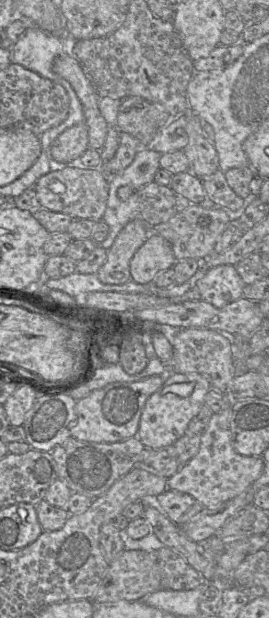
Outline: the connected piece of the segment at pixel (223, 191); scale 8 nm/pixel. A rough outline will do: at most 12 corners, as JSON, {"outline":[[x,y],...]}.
{"outline":[[220,169],[200,178],[207,199],[224,210],[242,210],[245,200]]}

